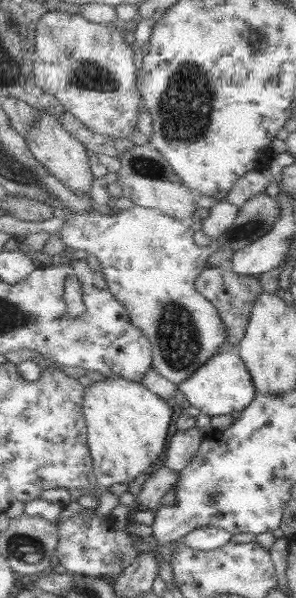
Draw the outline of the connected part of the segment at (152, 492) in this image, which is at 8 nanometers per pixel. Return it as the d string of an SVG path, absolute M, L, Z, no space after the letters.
M160 464L160 467L153 471L140 488L137 495L141 503L141 509L155 512L161 508L161 499L174 489L174 485L180 479L179 473Z

